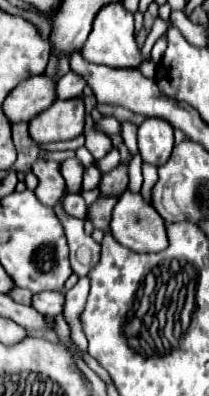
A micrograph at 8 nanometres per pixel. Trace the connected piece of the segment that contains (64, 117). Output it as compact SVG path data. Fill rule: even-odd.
M83 98L55 100L47 110L37 114L29 122L29 134L39 144L71 140L83 132L83 124L85 124Z

